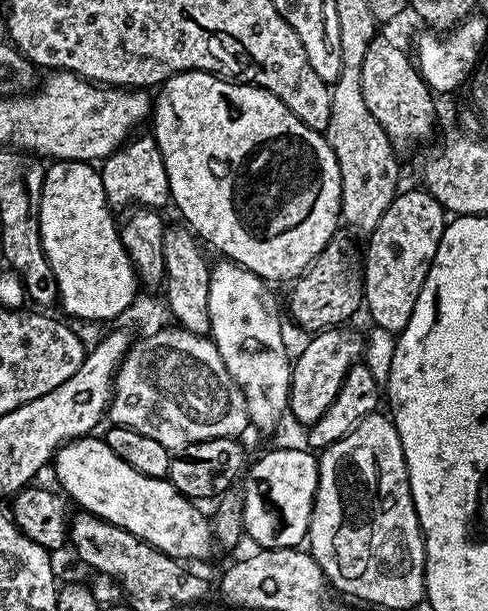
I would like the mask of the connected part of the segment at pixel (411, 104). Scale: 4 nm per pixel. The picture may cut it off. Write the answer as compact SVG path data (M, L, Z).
M382 35L375 36L368 47L368 55L364 55L362 90L364 103L368 103L368 111L372 111L372 119L384 127L395 146L414 145L433 131L435 94L426 85L411 54L409 57L396 42Z

